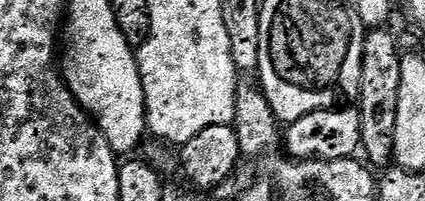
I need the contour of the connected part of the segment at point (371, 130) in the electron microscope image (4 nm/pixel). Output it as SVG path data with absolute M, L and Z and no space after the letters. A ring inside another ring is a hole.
M373 29L365 36L363 65L361 66L361 146L364 158L374 168L385 169L394 162L393 138L395 137L396 105L399 96L400 61L402 52L389 29ZM373 163L374 164L373 164ZM377 166L377 167L376 167Z

